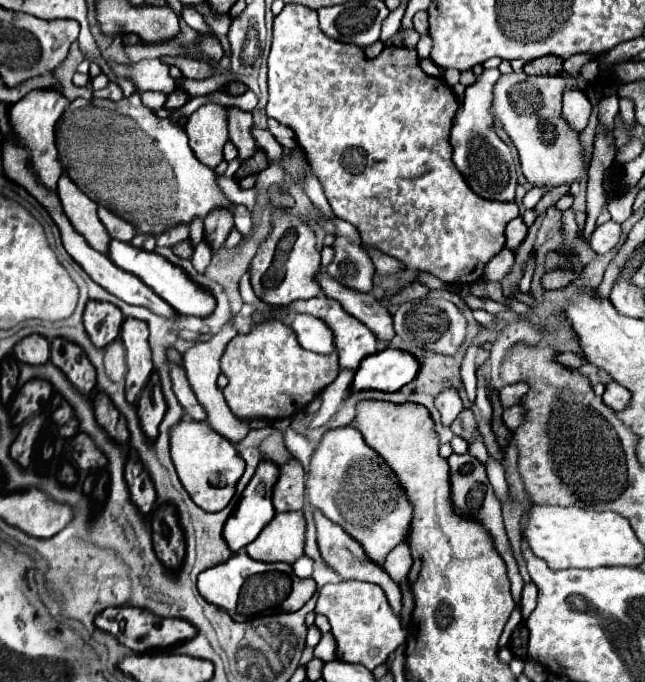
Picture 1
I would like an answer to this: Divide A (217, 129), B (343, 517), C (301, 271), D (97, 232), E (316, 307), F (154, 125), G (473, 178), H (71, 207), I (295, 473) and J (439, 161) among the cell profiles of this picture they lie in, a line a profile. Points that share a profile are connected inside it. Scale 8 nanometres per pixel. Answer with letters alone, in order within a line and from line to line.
A
B
C
D H
E
F
G
I
J

